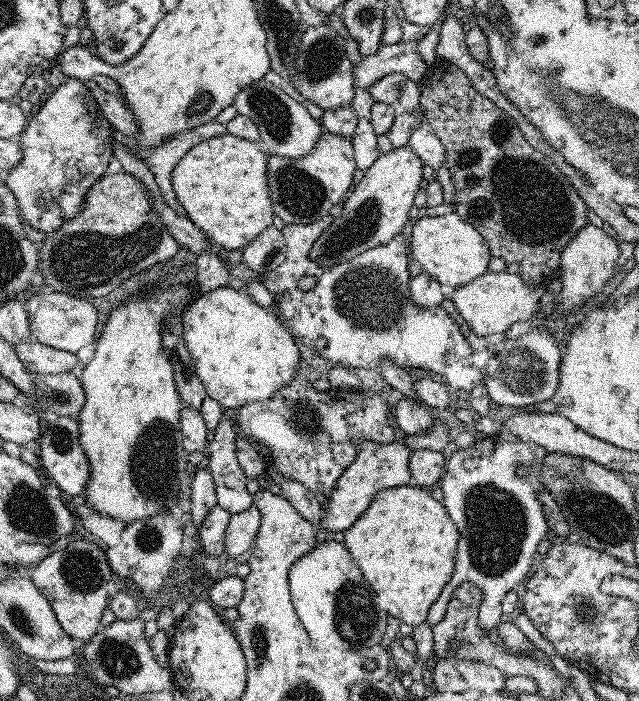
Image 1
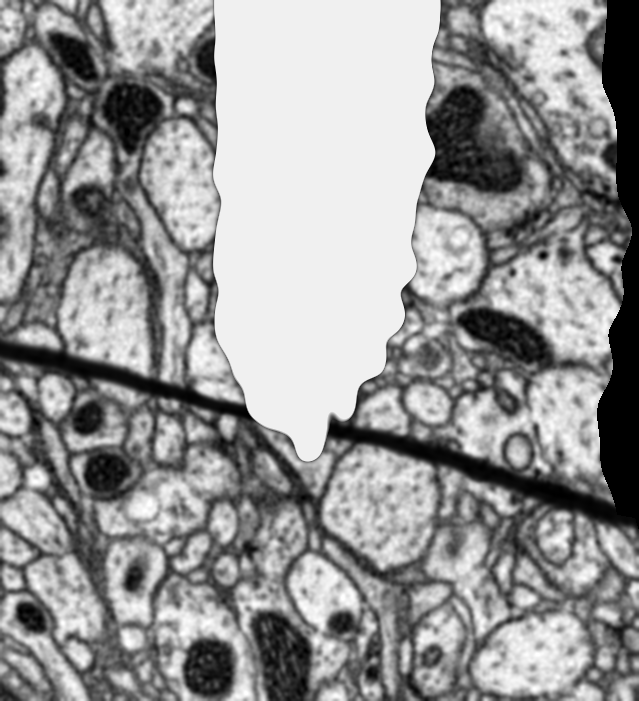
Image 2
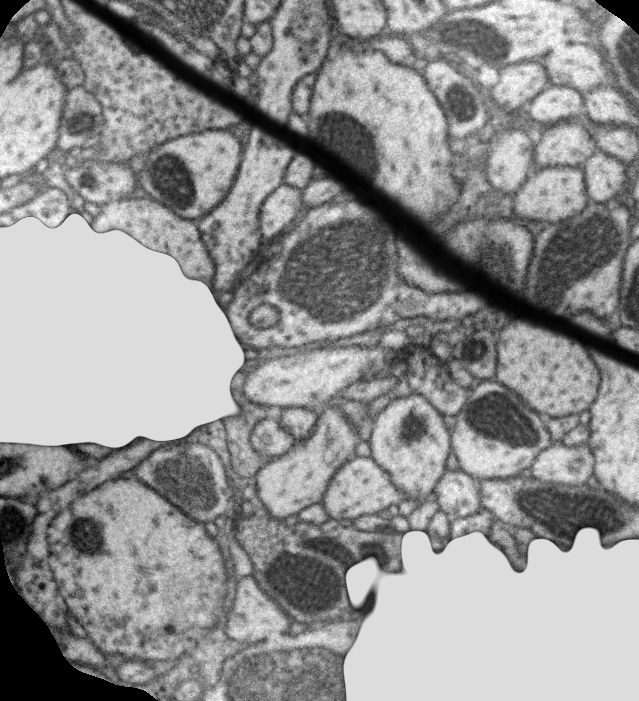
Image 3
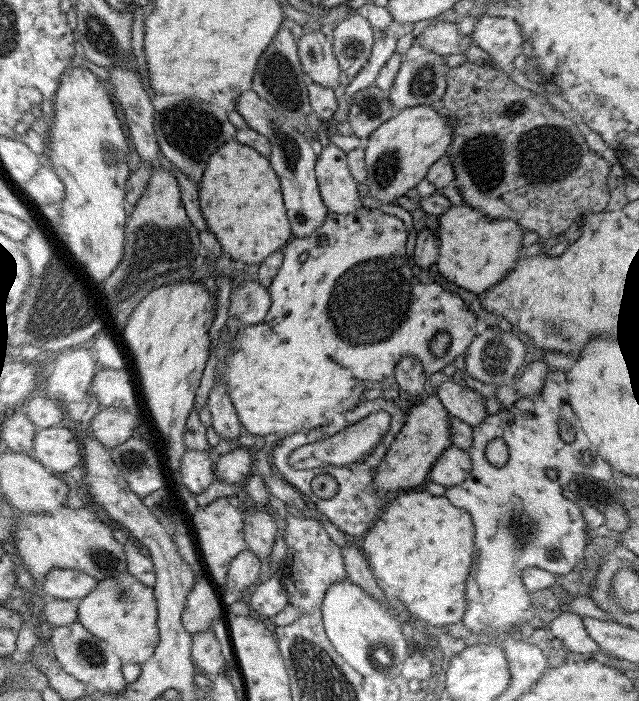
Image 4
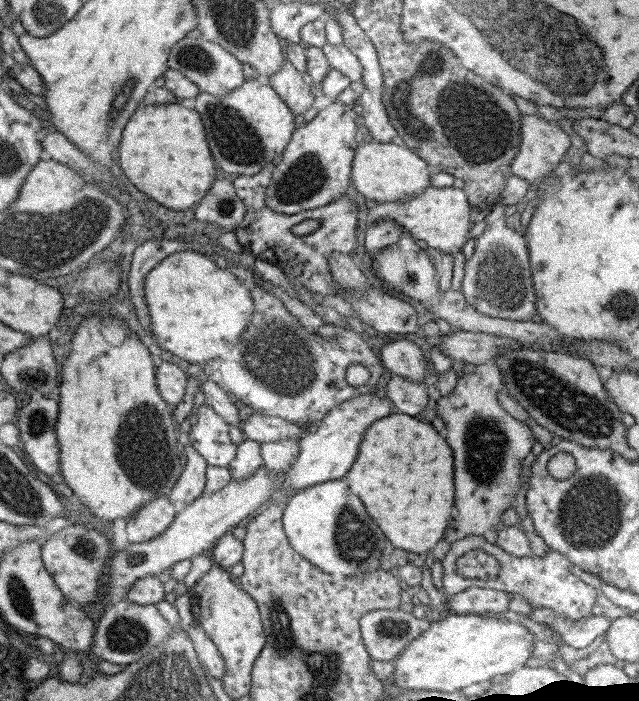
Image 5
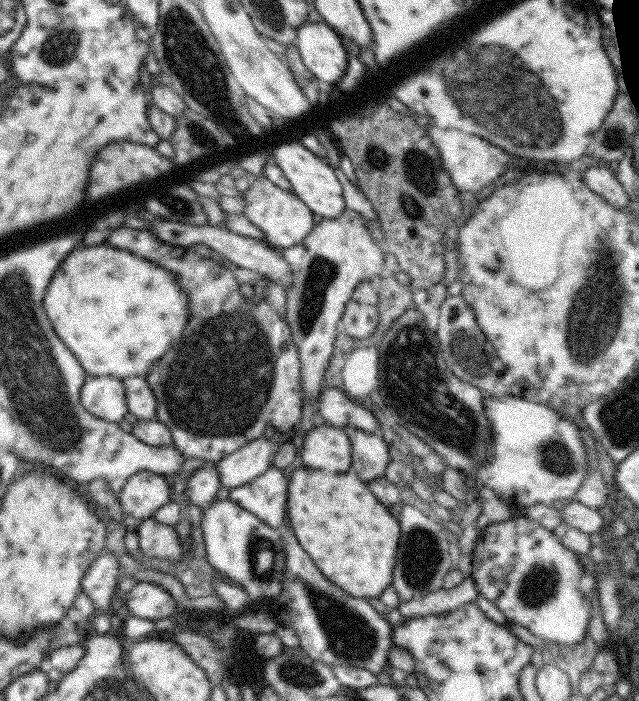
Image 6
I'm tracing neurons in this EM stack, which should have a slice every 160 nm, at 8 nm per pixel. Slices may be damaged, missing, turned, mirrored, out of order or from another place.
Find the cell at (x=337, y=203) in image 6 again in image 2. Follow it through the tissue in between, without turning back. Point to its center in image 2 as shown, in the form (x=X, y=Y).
(x=444, y=257)

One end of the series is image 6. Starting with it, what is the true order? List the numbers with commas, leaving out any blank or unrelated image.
6, 3, 5, 1, 4, 2

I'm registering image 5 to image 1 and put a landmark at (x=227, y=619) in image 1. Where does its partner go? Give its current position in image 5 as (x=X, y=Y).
(x=245, y=579)

